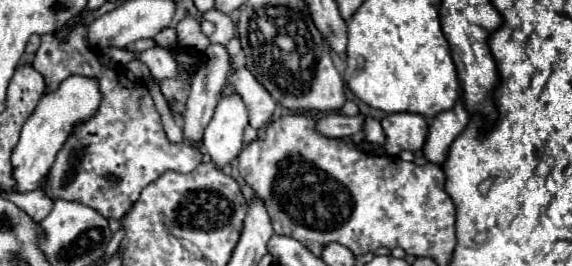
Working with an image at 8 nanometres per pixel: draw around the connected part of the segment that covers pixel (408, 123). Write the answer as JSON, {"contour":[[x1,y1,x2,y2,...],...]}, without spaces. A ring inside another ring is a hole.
{"contour":[[393,113,381,121,387,141,385,151,389,155,399,155,401,151,423,149,429,133,429,123,423,115,415,113]]}

